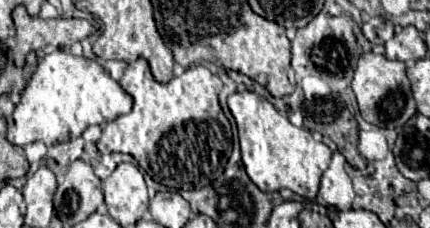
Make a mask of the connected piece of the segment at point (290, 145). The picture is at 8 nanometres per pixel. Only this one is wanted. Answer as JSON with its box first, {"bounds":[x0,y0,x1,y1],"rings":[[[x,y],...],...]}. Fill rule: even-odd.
{"bounds":[228,74,332,199],"rings":[[[239,74],[235,81],[237,91],[248,90],[228,97],[228,107],[238,125],[242,161],[248,177],[266,193],[286,187],[306,199],[314,199],[318,195],[320,177],[330,165],[332,151],[322,141],[316,141],[311,131],[304,129],[304,97],[301,89],[296,89],[286,97],[271,100],[271,95],[268,92],[262,95],[261,85],[249,77]],[[244,82],[254,83],[244,86]]]}

